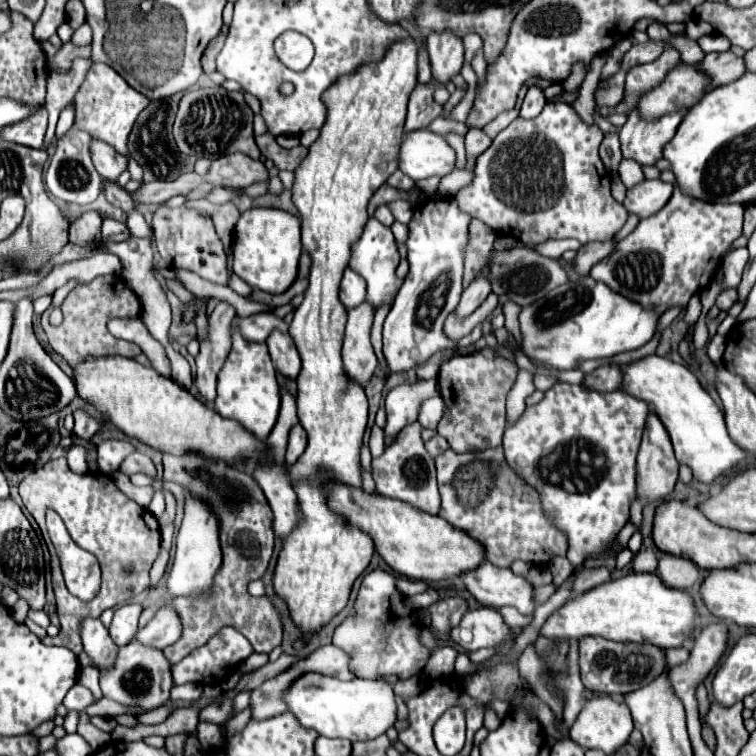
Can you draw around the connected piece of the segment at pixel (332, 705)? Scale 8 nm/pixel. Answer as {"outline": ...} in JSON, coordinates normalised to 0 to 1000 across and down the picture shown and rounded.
{"outline":[[[402,890],[384,903],[373,917],[381,940],[394,951],[405,964],[418,964],[429,975],[455,975],[463,980],[487,980],[497,978],[513,967],[524,954],[524,930],[521,914],[508,901],[466,898],[450,901],[426,890]]]}

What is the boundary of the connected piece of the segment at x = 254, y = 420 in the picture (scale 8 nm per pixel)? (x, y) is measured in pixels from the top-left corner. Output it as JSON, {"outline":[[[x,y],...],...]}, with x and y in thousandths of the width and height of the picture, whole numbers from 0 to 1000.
{"outline":[[[317,443],[307,446],[307,464],[288,496],[288,525],[283,541],[294,552],[315,557],[341,583],[349,583],[357,575],[370,544],[370,512],[349,454],[328,454],[317,448]]]}

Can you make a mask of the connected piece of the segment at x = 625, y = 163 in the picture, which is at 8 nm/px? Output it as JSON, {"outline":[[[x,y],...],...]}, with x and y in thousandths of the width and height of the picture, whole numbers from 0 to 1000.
{"outline":[[[823,210],[820,221],[817,221],[817,231],[820,231],[823,242],[825,242],[831,250],[839,247],[841,242],[847,242],[847,239],[852,237],[847,216],[841,216],[839,210]]]}

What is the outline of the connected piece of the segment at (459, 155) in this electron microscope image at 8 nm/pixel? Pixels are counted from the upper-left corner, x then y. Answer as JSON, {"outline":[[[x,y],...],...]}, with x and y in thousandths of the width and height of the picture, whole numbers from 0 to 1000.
{"outline":[[[593,177],[590,185],[603,202],[602,224],[614,222],[616,218],[615,181],[603,177]]]}

